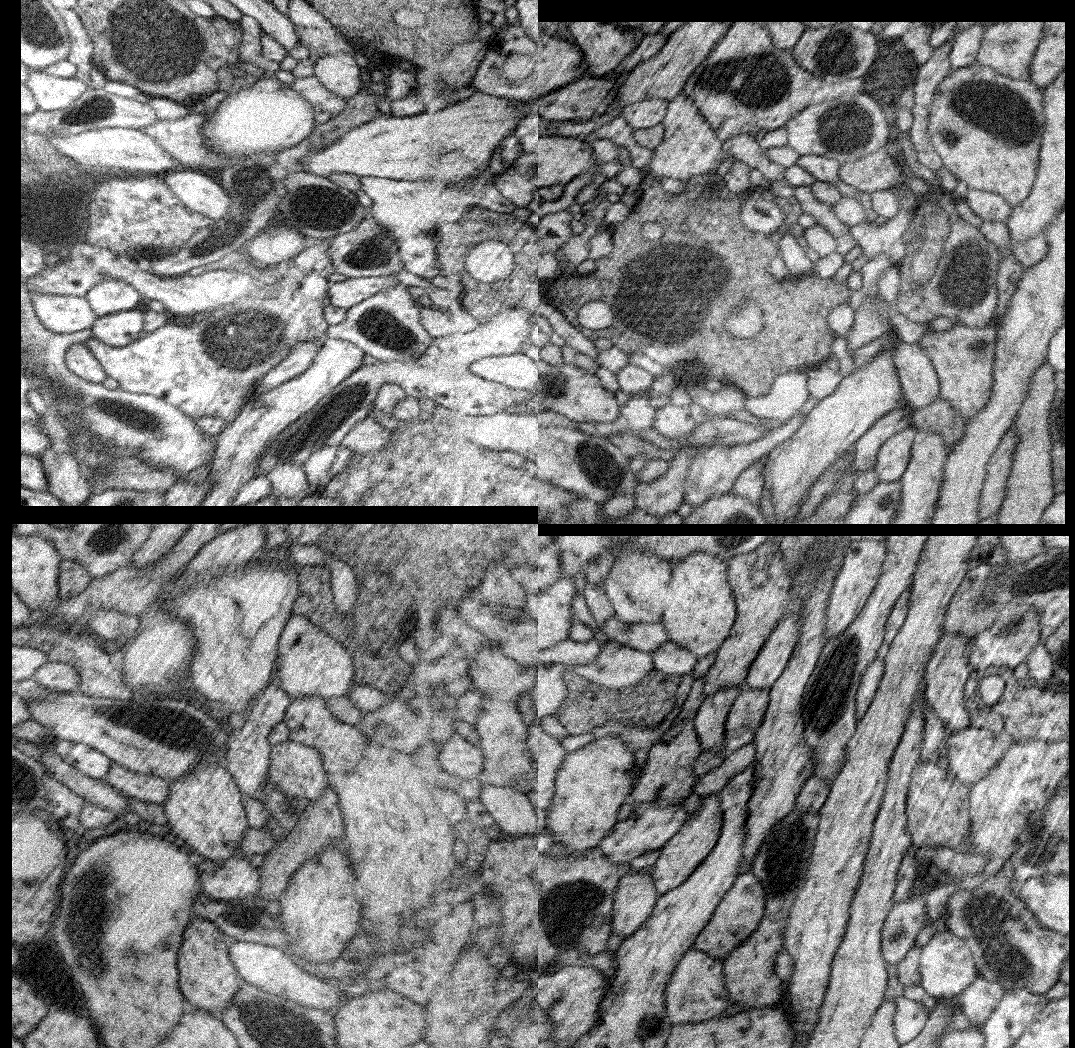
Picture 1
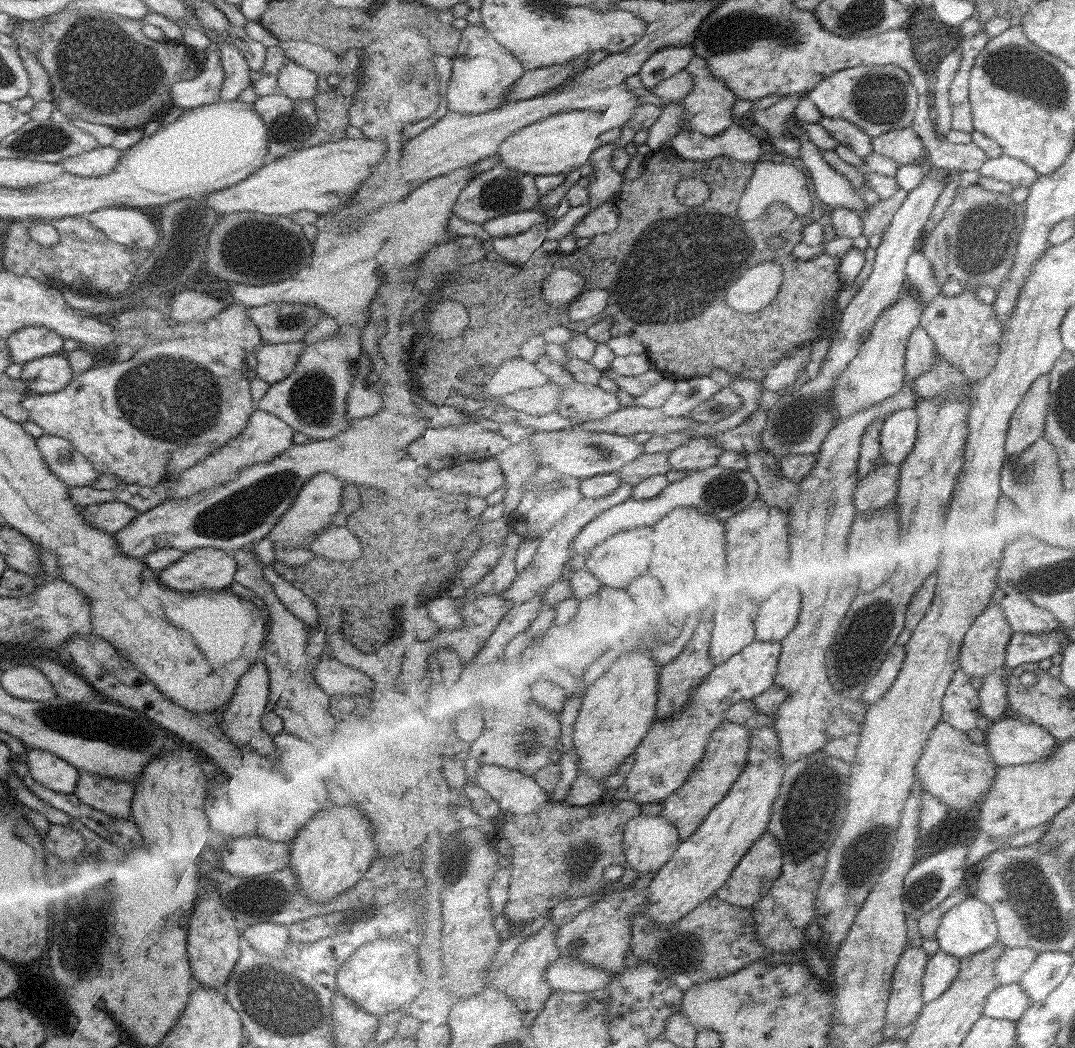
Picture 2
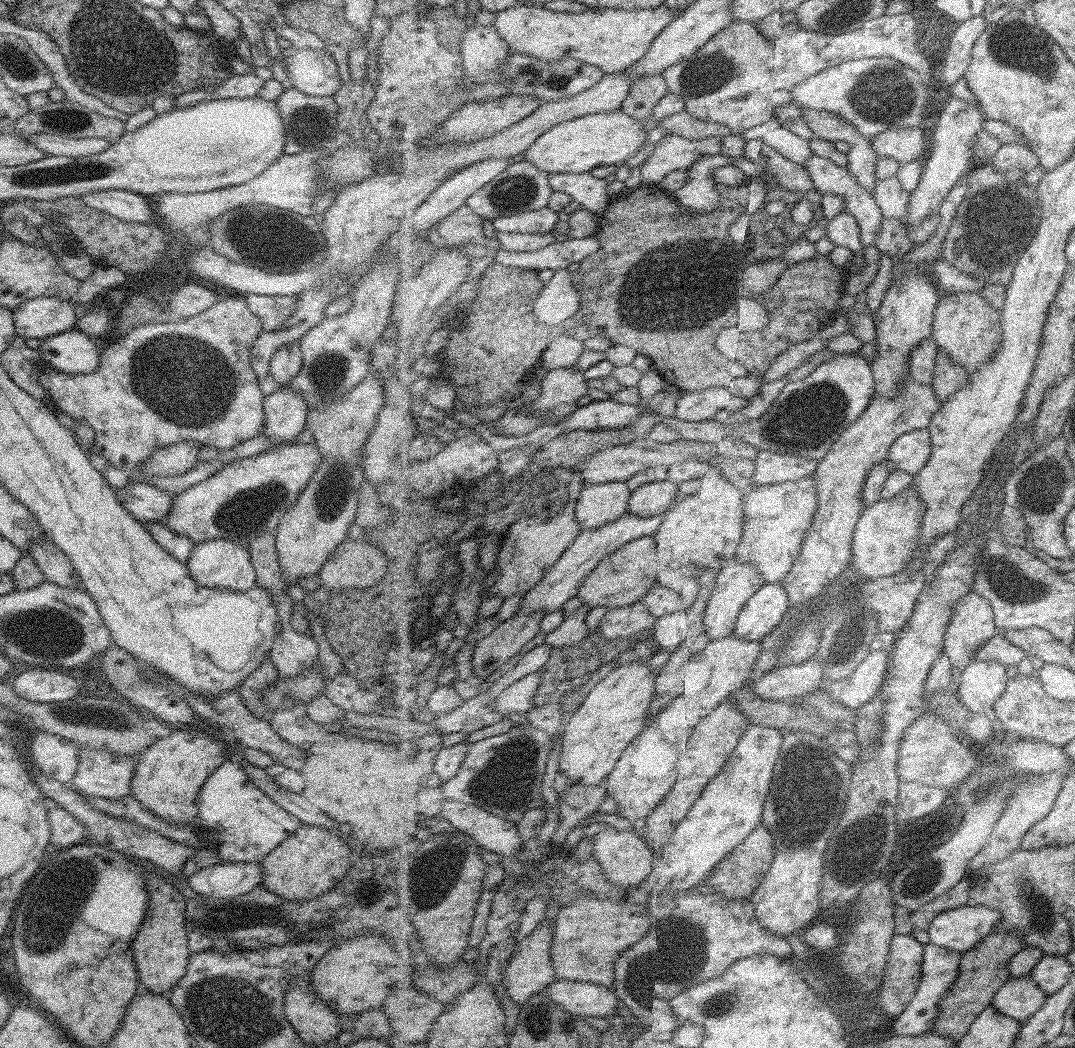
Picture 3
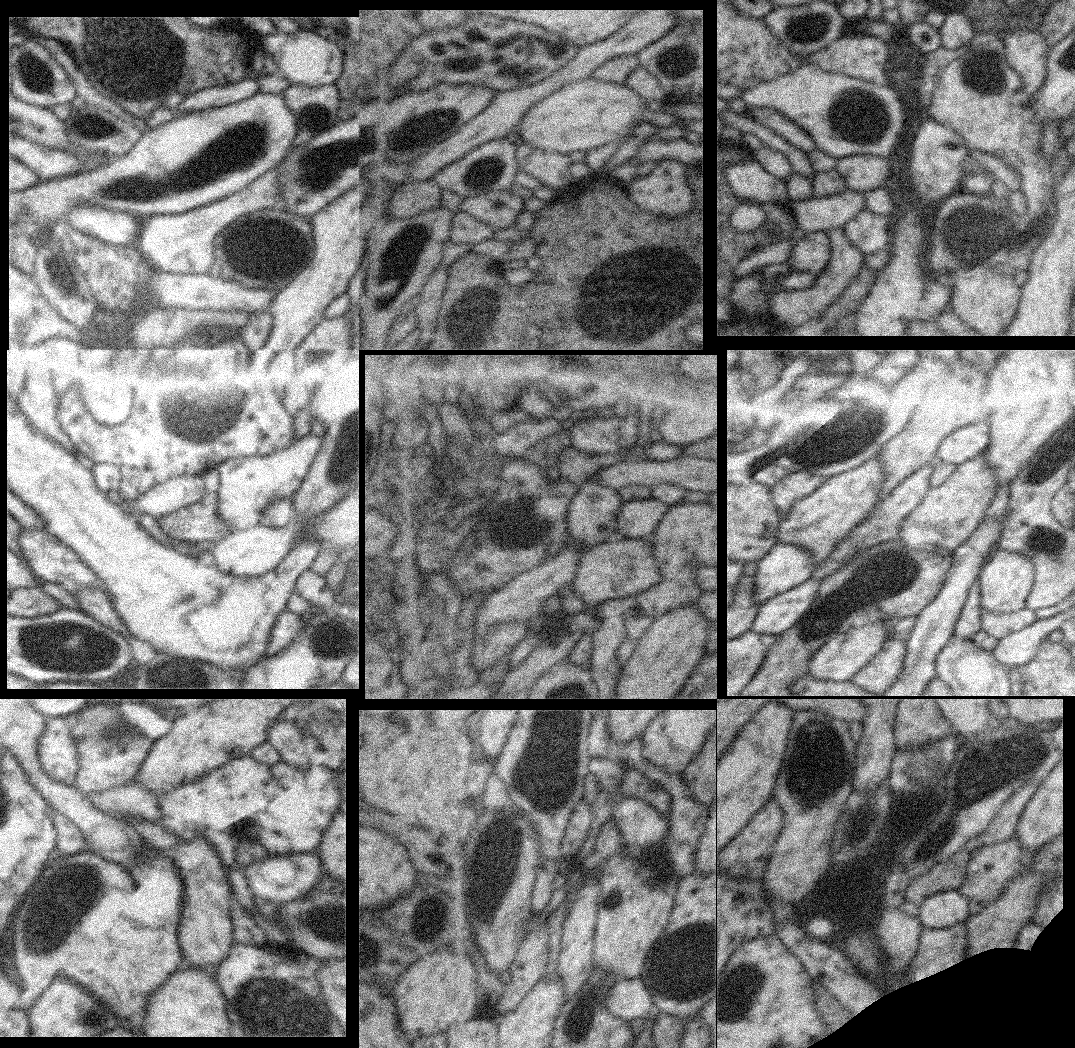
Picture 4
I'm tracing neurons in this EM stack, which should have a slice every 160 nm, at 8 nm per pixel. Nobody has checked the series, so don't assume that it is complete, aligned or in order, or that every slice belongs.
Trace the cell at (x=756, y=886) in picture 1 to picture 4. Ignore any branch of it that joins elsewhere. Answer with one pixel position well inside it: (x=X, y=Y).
(x=750, y=853)

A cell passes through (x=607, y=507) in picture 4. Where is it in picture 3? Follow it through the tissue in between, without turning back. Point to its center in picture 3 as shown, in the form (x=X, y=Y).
(x=599, y=504)

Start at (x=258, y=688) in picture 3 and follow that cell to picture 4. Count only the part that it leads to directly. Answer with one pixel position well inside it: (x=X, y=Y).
(x=285, y=628)

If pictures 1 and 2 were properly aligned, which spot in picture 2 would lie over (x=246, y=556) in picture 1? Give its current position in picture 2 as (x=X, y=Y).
(x=199, y=595)

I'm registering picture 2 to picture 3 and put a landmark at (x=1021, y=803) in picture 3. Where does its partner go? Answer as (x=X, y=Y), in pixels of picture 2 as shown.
(x=1033, y=802)

